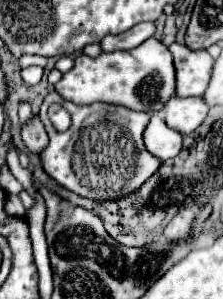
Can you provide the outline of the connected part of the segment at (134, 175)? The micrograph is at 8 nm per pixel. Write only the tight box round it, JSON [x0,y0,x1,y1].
[38,91,160,201]

